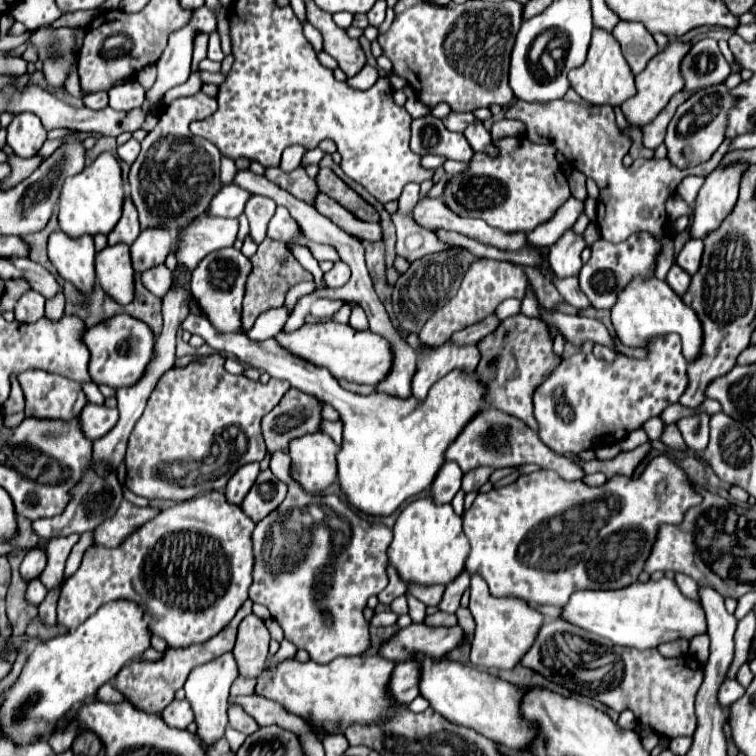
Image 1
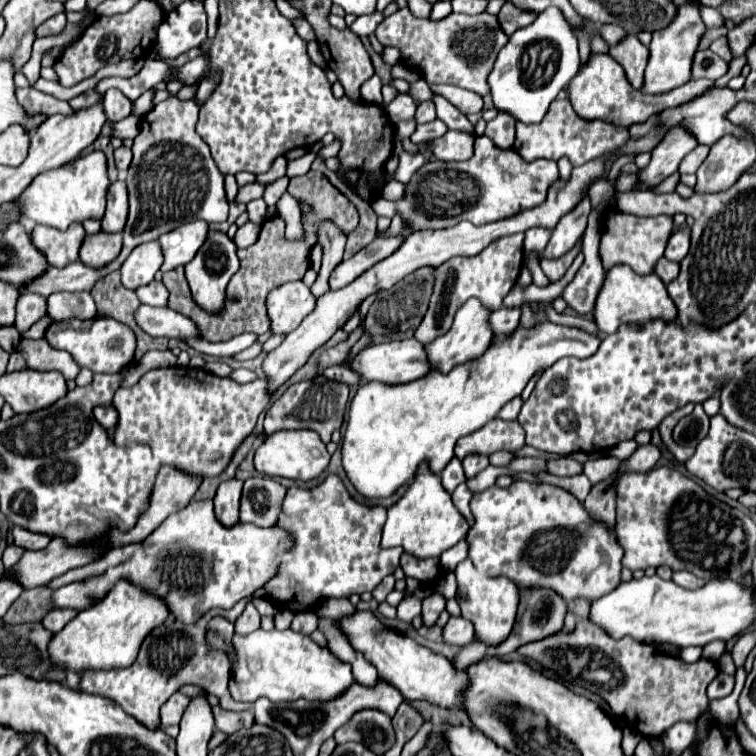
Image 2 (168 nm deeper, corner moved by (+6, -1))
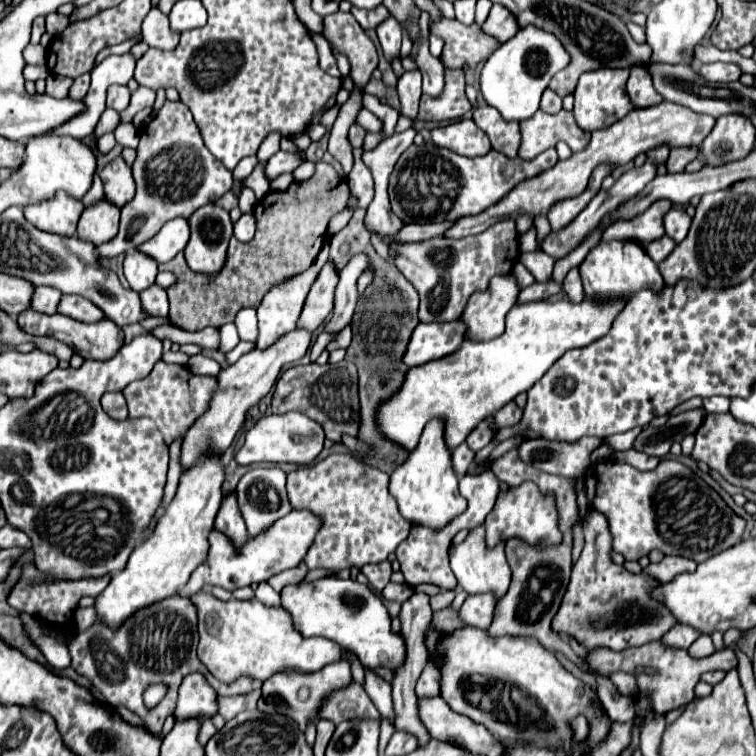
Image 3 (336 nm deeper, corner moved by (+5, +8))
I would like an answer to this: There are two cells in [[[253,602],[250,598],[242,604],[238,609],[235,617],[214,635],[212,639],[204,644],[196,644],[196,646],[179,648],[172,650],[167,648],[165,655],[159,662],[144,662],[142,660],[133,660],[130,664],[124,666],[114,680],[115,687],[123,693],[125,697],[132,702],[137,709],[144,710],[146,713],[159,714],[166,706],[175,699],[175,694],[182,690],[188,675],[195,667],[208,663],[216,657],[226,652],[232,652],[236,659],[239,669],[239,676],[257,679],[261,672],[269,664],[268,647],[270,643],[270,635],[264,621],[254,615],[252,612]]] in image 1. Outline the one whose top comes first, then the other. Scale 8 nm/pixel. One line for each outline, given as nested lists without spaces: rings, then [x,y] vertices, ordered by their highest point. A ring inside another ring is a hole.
[[[250,598],[242,604],[242,607],[238,609],[235,617],[225,625],[224,628],[219,631],[217,635],[214,635],[212,639],[204,644],[196,644],[196,646],[179,648],[179,650],[172,650],[167,648],[165,655],[159,662],[144,662],[142,660],[133,660],[130,664],[124,666],[118,673],[114,680],[115,687],[123,693],[125,697],[132,702],[137,709],[144,710],[146,713],[159,714],[166,706],[172,703],[175,699],[175,694],[182,690],[188,675],[195,669],[195,667],[208,663],[216,657],[226,652],[232,652],[235,646],[235,640],[237,639],[237,630],[243,619],[247,615],[251,615],[253,602]]]
[[[247,615],[237,630],[237,639],[232,653],[236,659],[239,676],[257,679],[269,664],[268,647],[270,635],[264,621]]]

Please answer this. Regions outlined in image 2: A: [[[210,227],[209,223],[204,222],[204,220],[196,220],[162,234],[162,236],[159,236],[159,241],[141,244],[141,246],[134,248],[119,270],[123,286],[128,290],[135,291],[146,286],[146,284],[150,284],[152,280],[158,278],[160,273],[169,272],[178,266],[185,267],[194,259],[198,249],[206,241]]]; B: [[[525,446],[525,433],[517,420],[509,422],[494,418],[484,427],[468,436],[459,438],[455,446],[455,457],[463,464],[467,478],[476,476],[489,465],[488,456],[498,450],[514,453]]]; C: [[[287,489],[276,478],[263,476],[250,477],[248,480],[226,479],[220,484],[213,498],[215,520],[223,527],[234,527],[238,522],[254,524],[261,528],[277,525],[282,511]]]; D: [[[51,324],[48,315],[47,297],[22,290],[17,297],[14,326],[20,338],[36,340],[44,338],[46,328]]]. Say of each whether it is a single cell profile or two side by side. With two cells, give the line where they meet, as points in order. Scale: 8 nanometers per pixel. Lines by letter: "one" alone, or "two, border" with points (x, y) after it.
A: two, border (159, 241), (158, 247), (162, 257), (162, 263), (159, 268), (160, 272)
B: two, border (487, 456), (480, 452), (470, 452), (460, 460)
C: two, border (243, 481), (238, 507), (239, 521)
D: two, border (47, 315), (44, 315), (20, 333)

